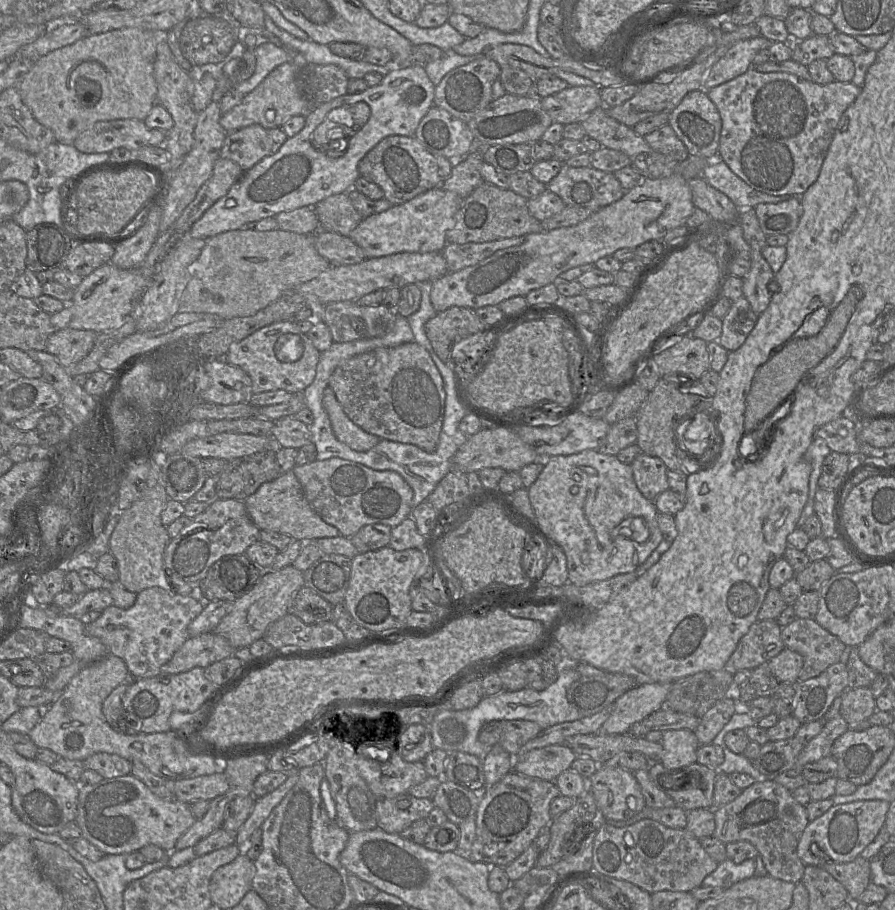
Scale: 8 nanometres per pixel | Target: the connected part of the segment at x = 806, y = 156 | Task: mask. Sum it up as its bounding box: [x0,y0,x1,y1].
[707,67,860,197]

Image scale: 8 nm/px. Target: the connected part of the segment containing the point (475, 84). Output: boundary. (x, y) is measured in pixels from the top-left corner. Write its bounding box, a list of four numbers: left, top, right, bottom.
[434,57,500,123]

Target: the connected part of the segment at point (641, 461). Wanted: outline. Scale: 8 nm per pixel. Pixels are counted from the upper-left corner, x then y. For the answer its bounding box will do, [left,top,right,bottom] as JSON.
[631,452,670,502]

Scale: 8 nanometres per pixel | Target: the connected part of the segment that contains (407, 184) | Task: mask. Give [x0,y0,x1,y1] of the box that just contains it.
[358,135,452,205]

